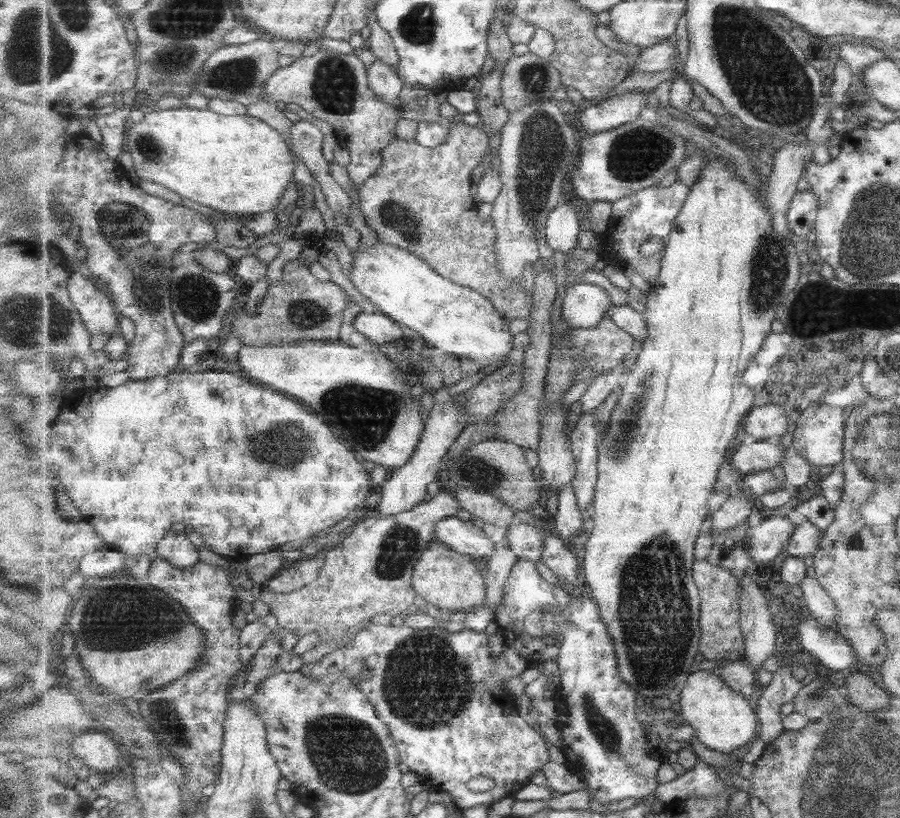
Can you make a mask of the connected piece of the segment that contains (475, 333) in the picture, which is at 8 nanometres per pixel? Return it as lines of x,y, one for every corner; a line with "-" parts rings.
378,241
358,250
353,259
350,276
355,289
376,306
379,313
414,330
431,347
467,358
481,368
495,363
501,366
505,356
513,350
513,334
507,327
509,321
487,296
444,278
409,250

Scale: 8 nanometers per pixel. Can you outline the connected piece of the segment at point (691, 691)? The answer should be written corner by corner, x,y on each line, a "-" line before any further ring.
715,671
691,672
685,686
680,689
678,701
684,725
692,727
696,738
715,752
730,754
749,744
760,728
758,714
755,714
751,702
745,695
733,690

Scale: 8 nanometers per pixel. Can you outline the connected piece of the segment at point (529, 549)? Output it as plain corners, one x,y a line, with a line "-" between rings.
521,522
506,528
505,540
509,548
517,553
518,560
541,562
547,528

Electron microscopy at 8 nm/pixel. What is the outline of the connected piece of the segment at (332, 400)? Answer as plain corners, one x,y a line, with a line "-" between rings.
339,341
292,342
285,346
247,346
238,353
238,365
246,377
267,384
273,390
281,390
289,396
305,400
313,406
321,418
325,418
337,434
341,434
357,454
369,462
380,464
387,470
405,466
418,447
426,422
422,413
422,399
411,396
412,386
405,380
404,372
391,362
387,354
371,352
361,347
350,346

